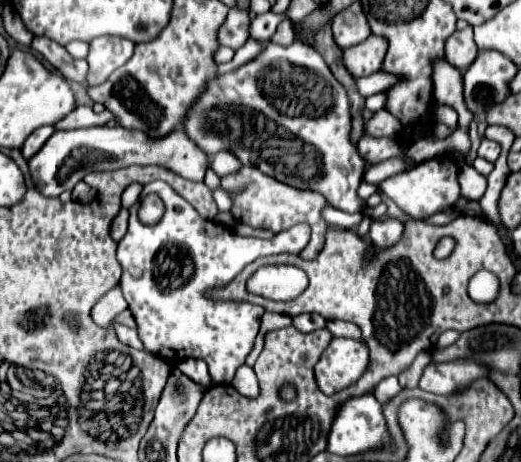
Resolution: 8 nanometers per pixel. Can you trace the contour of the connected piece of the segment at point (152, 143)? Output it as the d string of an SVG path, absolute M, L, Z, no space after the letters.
M93 126L79 130L57 130L43 144L43 148L27 160L27 164L35 188L47 198L57 198L65 190L71 190L77 182L81 182L87 172L113 172L133 164L163 166L179 174L181 178L203 182L205 172L209 168L209 156L199 150L199 146L195 146L195 142L191 142L187 134L181 132L181 128L173 130L163 138L149 138L141 130L127 130L123 126Z

